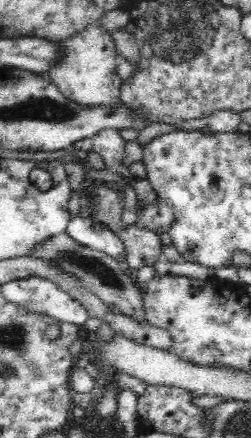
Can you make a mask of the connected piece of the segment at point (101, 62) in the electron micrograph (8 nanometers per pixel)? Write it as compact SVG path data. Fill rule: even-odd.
M94 24L87 30L56 44L62 47L62 53L66 57L58 67L50 70L49 77L66 99L87 109L94 109L94 106L108 106L114 111L124 105L120 98L123 83L115 70L117 53L114 40L108 32L104 32L100 26Z

